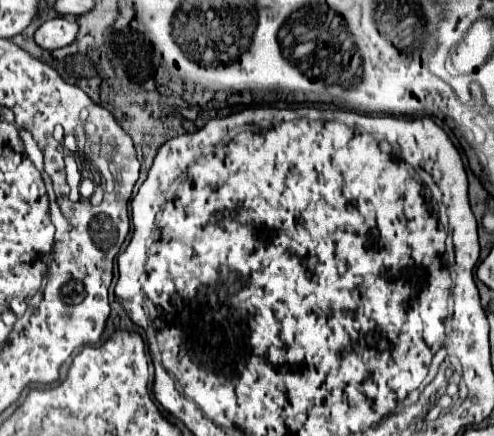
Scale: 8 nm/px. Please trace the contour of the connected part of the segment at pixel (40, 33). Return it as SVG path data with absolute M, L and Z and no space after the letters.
M56 17L38 27L38 31L34 33L34 41L42 49L60 49L70 45L76 39L76 33L78 25L74 19Z

